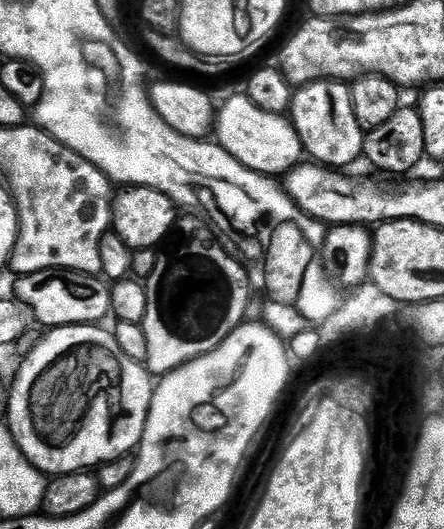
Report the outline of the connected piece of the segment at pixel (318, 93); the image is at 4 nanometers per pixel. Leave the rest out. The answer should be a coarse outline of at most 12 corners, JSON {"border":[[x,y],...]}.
{"border":[[320,79],[292,94],[289,118],[316,164],[363,155],[351,87]]}

